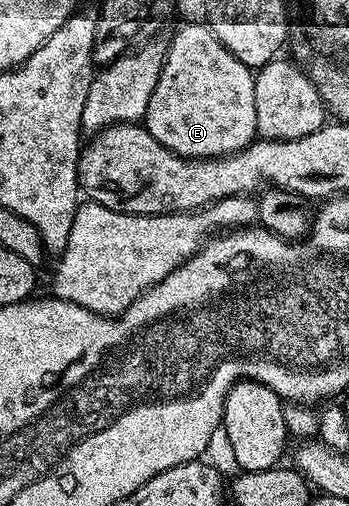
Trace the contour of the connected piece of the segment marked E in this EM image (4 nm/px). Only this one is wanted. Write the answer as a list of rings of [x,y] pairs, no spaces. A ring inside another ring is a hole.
[[[206,22],[187,23],[167,43],[167,60],[149,109],[147,132],[165,149],[186,159],[219,159],[248,147],[257,135],[257,109],[253,105],[255,77],[217,37]]]

